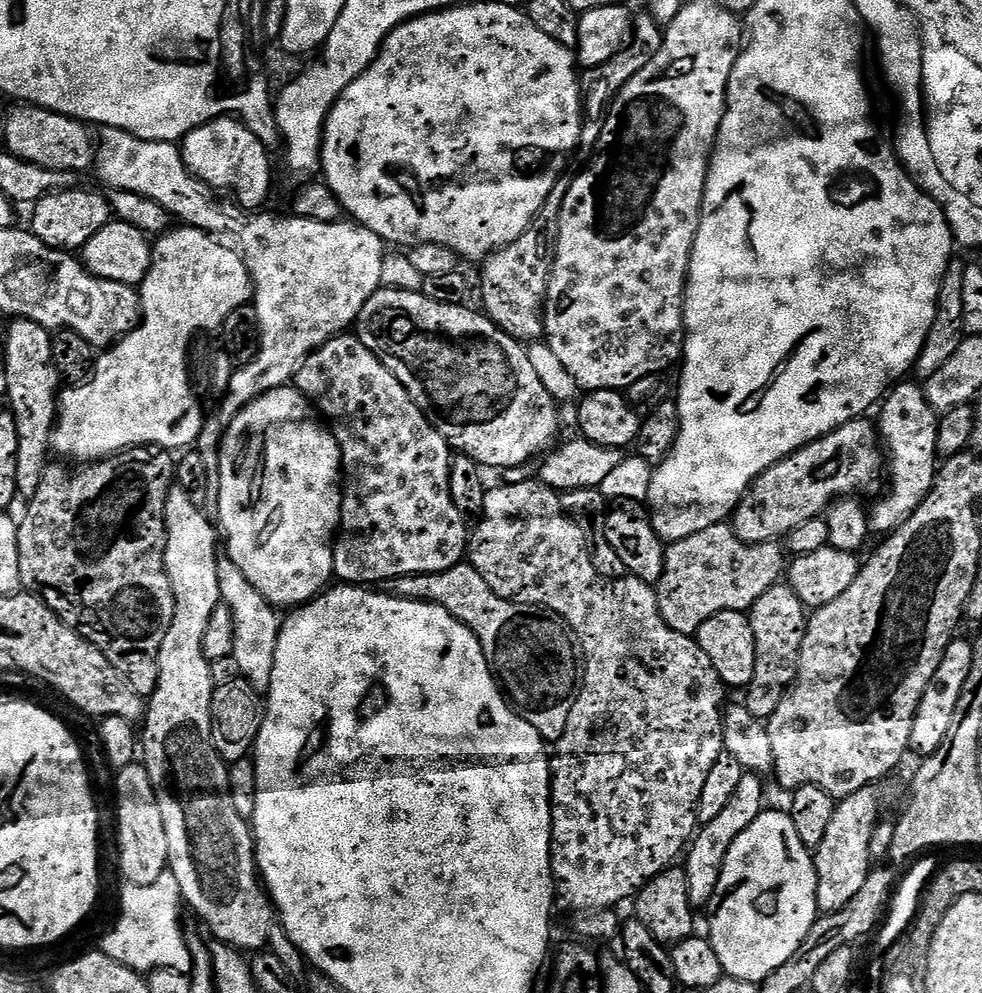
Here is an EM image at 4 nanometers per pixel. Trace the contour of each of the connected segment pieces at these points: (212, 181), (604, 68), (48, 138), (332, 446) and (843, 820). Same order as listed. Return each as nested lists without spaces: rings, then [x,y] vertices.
[[[236,118],[211,120],[209,124],[198,126],[186,134],[182,141],[184,164],[209,189],[225,188],[236,195],[236,200],[242,207],[260,210],[267,205],[264,203],[272,188],[272,164],[268,161],[270,152],[247,123],[244,125],[239,122],[244,123]]]
[[[651,14],[637,15],[632,26],[632,35],[627,45],[621,48],[620,53],[614,58],[610,58],[610,62],[597,68],[587,69],[583,73],[582,112],[584,117],[580,130],[580,146],[574,153],[577,165],[583,166],[591,162],[598,142],[602,138],[602,126],[609,106],[612,105],[616,95],[624,89],[626,82],[630,82],[630,78],[634,78],[634,74],[638,74],[638,70],[642,70],[642,66],[646,66],[646,62],[650,62],[650,58],[654,58],[654,54],[658,54],[663,41],[664,33],[658,21]]]
[[[27,102],[21,103],[19,106],[14,107],[7,113],[8,121],[5,124],[5,138],[2,141],[3,147],[11,152],[13,156],[22,158],[26,162],[34,162],[34,166],[46,166],[46,170],[58,170],[59,172],[79,172],[81,174],[87,173],[87,168],[91,169],[94,164],[94,157],[96,155],[96,144],[94,143],[94,132],[89,125],[85,124],[83,120],[75,120],[73,116],[63,116],[57,112],[51,112],[45,108],[38,108],[35,104]]]
[[[295,386],[275,388],[266,394],[262,394],[257,400],[250,402],[223,429],[223,440],[220,444],[220,472],[221,492],[217,504],[218,528],[222,533],[223,539],[224,536],[228,539],[226,556],[232,560],[234,565],[238,566],[239,570],[242,570],[242,574],[258,590],[258,594],[262,594],[277,609],[283,610],[283,608],[288,608],[287,610],[292,610],[297,606],[307,604],[310,600],[315,600],[317,596],[321,595],[329,587],[330,581],[334,576],[332,570],[332,549],[334,547],[334,533],[340,526],[340,504],[344,500],[344,494],[342,491],[340,447],[331,431],[314,415],[312,403]]]
[[[877,782],[858,790],[858,794],[850,794],[845,800],[837,803],[834,819],[826,830],[826,838],[814,849],[816,862],[816,907],[821,913],[838,912],[847,906],[851,899],[862,890],[870,873],[870,838],[876,825],[881,823],[880,811],[888,804],[892,792]]]

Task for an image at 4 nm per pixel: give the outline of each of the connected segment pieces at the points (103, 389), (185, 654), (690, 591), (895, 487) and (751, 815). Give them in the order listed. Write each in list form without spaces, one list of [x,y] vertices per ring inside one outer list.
[[[176,226],[163,233],[152,244],[152,265],[146,274],[146,278],[138,285],[138,295],[140,297],[140,306],[138,309],[140,316],[140,325],[133,332],[128,332],[119,337],[107,350],[101,351],[95,357],[91,373],[87,380],[77,383],[75,386],[68,386],[59,393],[58,407],[56,409],[56,426],[52,430],[51,451],[60,456],[69,456],[76,462],[95,462],[103,460],[105,456],[115,456],[116,453],[125,451],[129,448],[138,448],[141,446],[163,446],[168,450],[177,450],[176,448],[187,449],[195,445],[199,438],[200,431],[203,429],[206,421],[206,414],[200,409],[200,404],[196,401],[197,393],[193,387],[193,377],[190,375],[188,361],[189,347],[197,339],[196,332],[212,332],[223,325],[224,319],[234,310],[238,310],[242,305],[249,303],[253,299],[252,275],[248,272],[248,267],[244,264],[244,257],[239,251],[227,248],[224,244],[200,244],[202,234],[197,228],[187,226]]]
[[[179,486],[168,491],[166,510],[166,550],[164,565],[174,594],[174,622],[166,630],[158,662],[156,693],[146,704],[142,728],[142,763],[150,774],[156,791],[158,810],[162,810],[162,823],[166,825],[168,868],[178,878],[183,903],[188,904],[208,923],[219,943],[244,954],[256,954],[267,945],[270,926],[274,923],[274,910],[269,897],[258,883],[256,854],[249,821],[234,810],[232,791],[228,781],[229,765],[218,754],[212,741],[212,693],[210,662],[204,656],[204,634],[210,614],[221,604],[218,580],[218,530],[203,507],[195,505],[192,494]]]
[[[725,522],[706,526],[706,530],[698,530],[698,534],[690,534],[690,538],[671,541],[664,549],[664,569],[662,578],[655,584],[656,597],[662,618],[670,630],[692,636],[710,618],[719,612],[747,613],[774,585],[781,583],[786,572],[785,549],[776,542],[767,544],[747,544],[736,536],[731,523]]]
[[[900,382],[885,395],[879,405],[878,431],[886,453],[886,484],[888,493],[870,508],[870,528],[873,533],[891,534],[901,528],[918,510],[936,481],[938,471],[938,426],[940,416],[932,408],[919,383]]]
[[[756,774],[744,775],[742,782],[738,782],[738,787],[730,797],[729,804],[722,809],[722,814],[716,815],[709,824],[703,825],[689,843],[682,867],[693,909],[707,909],[708,903],[714,898],[714,890],[718,886],[718,878],[726,862],[726,854],[730,854],[730,846],[734,846],[734,838],[738,838],[738,834],[742,834],[742,830],[746,830],[746,826],[750,826],[750,822],[754,822],[754,818],[758,818],[760,813],[765,811],[764,784],[760,780],[763,779]]]

